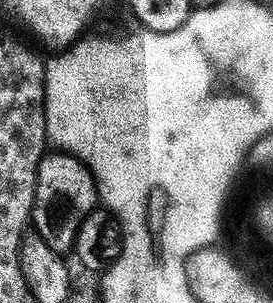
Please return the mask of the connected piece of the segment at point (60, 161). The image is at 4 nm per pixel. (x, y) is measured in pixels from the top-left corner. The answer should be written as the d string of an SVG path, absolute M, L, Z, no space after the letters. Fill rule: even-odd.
M45 153L38 168L36 207L32 210L32 222L36 226L35 233L38 237L61 252L71 251L77 229L97 210L96 178L88 171L88 167L73 154Z

